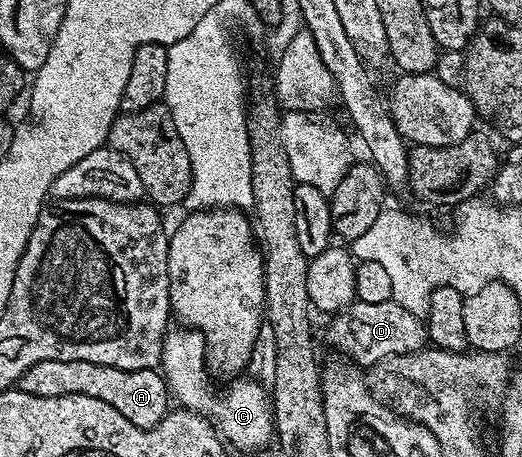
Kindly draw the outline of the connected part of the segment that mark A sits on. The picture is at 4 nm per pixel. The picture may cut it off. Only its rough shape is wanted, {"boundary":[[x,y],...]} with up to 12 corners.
{"boundary":[[86,360],[22,372],[30,396],[94,396],[130,424],[168,415],[163,373]]}

